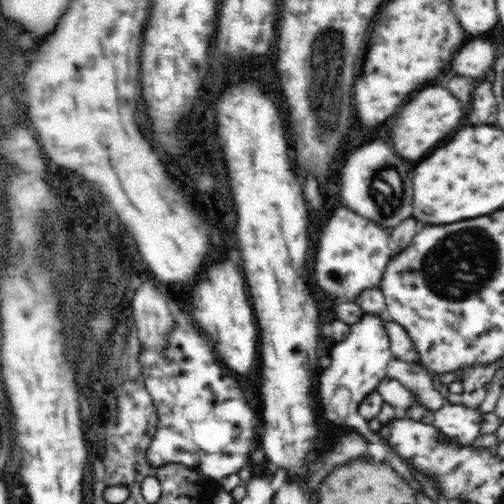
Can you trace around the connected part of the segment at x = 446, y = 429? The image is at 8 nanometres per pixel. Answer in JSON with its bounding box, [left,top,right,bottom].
[432,403,483,445]

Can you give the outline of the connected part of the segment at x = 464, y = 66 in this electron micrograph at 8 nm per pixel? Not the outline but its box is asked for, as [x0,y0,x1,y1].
[452,37,496,80]

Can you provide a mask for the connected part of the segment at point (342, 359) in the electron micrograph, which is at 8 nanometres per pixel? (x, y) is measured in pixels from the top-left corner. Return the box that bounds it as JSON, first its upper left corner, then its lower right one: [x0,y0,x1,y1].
[316,314,394,432]

